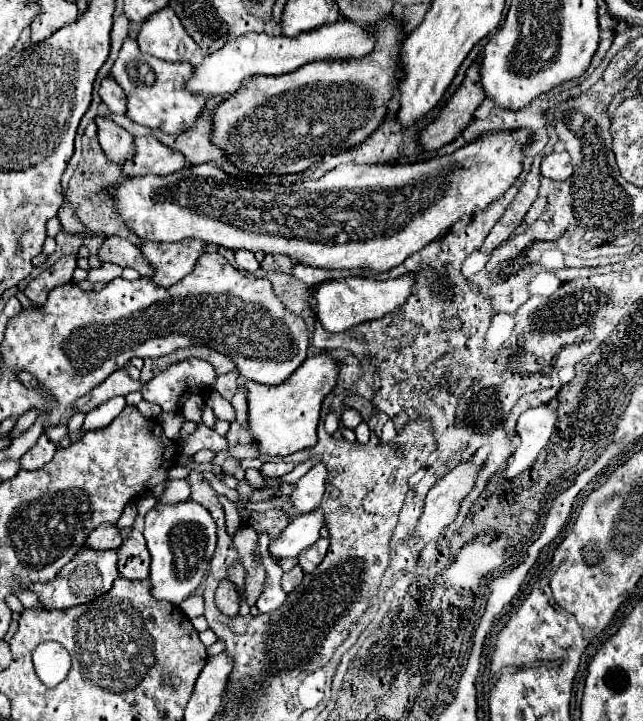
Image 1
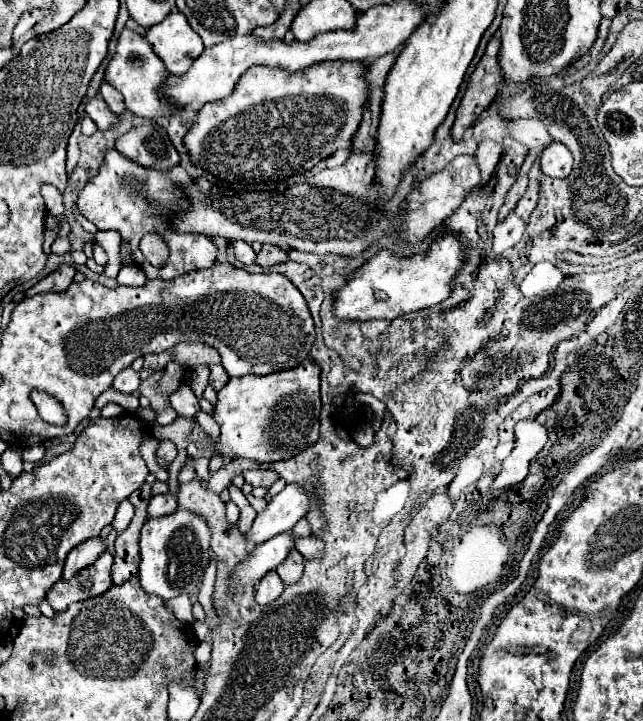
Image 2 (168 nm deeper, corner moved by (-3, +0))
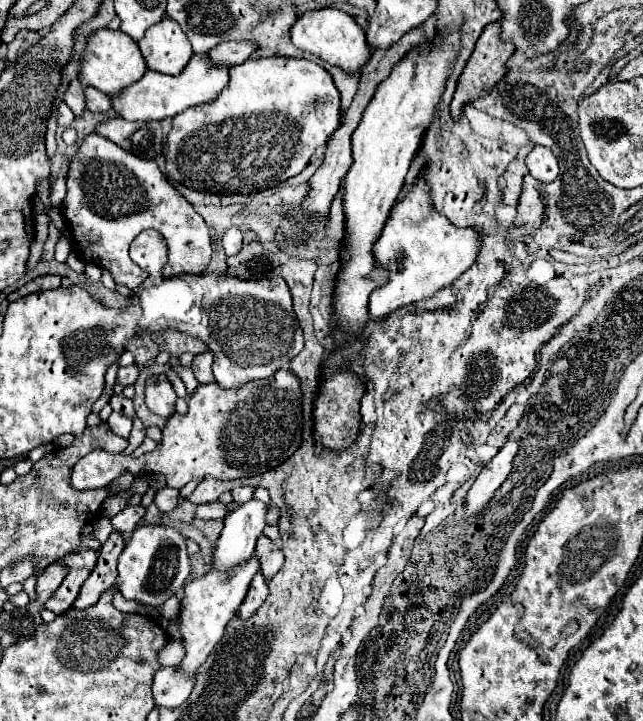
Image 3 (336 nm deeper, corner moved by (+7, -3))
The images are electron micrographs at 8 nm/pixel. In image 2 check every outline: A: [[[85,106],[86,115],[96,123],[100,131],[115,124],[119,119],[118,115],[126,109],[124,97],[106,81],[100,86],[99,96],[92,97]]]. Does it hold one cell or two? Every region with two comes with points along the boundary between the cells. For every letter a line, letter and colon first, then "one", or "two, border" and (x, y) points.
A: two, border (99, 96), (107, 106), (117, 115)

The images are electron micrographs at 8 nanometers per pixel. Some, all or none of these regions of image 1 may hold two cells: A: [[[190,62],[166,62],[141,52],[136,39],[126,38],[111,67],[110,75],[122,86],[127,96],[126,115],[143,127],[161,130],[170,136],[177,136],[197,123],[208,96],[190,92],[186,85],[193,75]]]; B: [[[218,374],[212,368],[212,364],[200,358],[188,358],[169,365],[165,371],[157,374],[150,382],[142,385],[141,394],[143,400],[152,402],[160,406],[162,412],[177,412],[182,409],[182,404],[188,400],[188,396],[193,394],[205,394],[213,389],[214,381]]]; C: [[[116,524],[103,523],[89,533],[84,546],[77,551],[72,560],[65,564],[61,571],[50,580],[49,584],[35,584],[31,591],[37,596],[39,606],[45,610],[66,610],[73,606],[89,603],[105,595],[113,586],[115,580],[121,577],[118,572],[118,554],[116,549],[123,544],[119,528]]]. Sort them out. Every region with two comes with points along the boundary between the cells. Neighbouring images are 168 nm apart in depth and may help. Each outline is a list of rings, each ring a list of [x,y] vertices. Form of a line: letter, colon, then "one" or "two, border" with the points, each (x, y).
A: one
B: one
C: two, border (84, 546), (100, 549), (115, 550)

